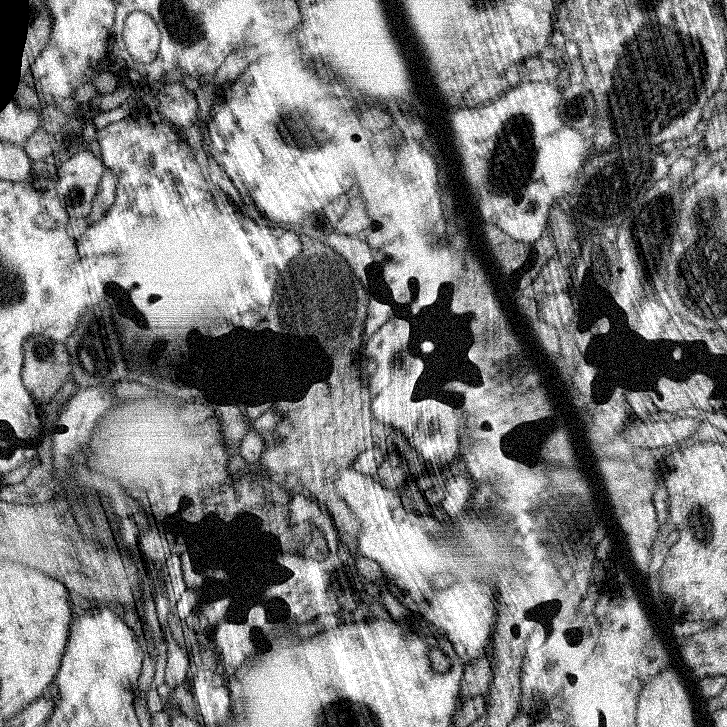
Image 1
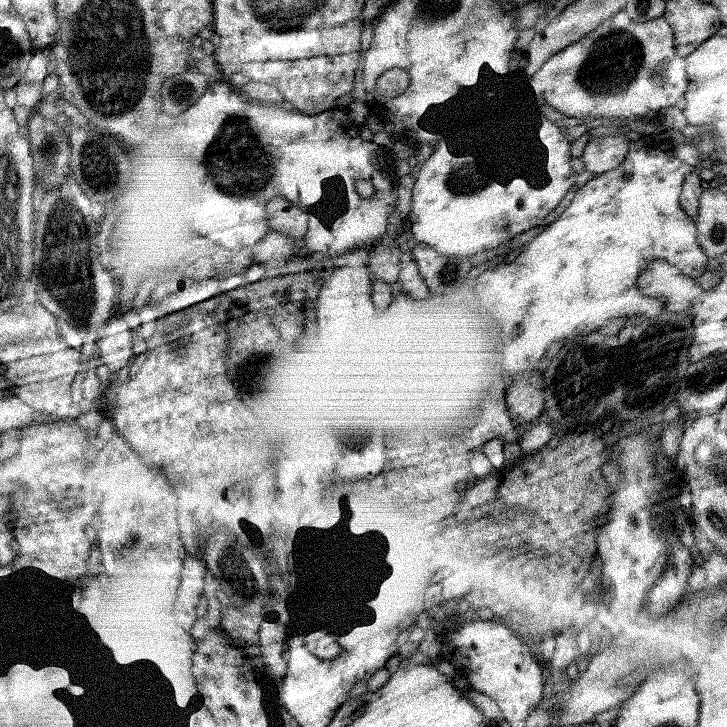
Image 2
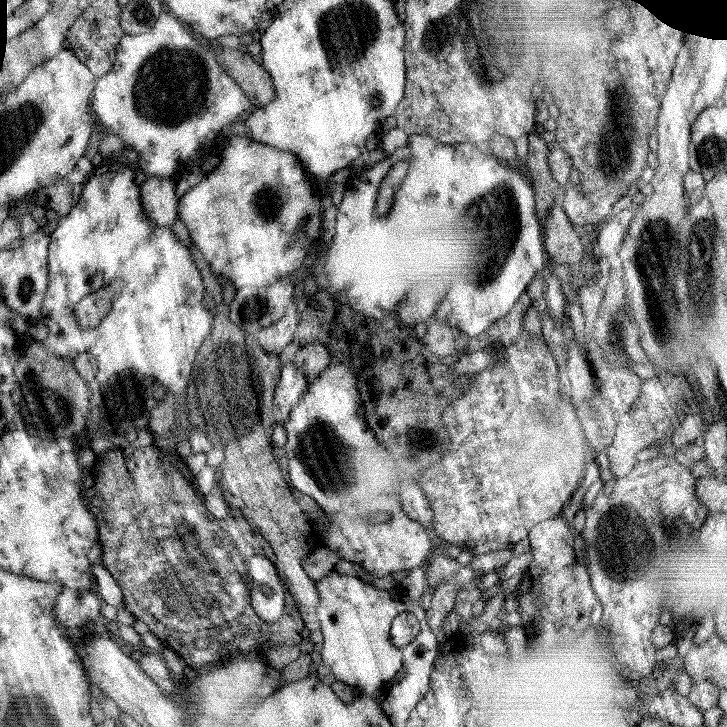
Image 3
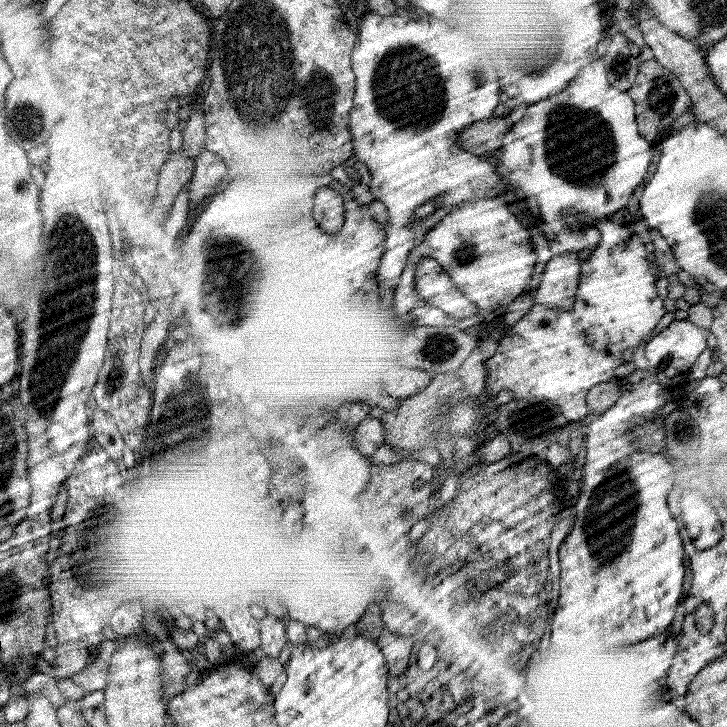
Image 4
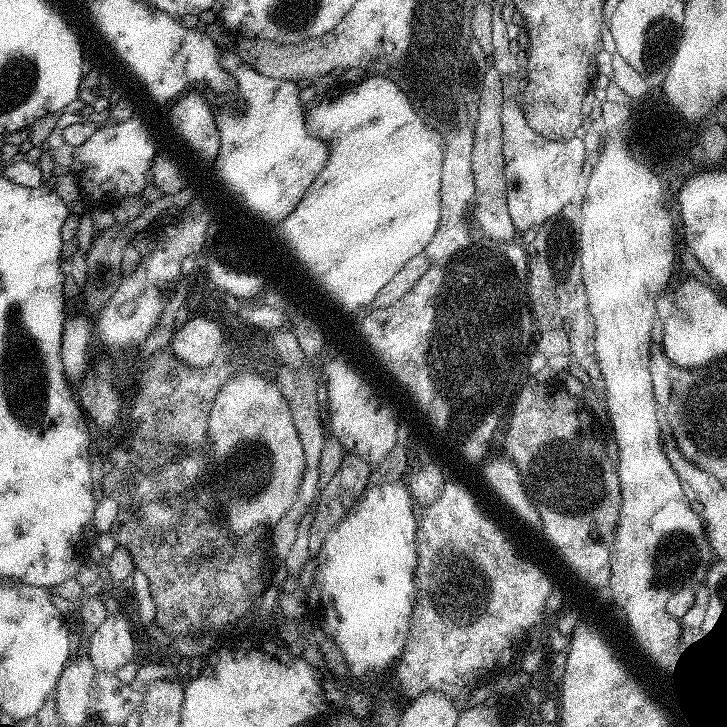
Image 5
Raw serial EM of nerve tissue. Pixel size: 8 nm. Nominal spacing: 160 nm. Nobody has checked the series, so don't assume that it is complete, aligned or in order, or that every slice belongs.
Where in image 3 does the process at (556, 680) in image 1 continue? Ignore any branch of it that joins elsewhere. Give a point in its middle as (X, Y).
(467, 671)

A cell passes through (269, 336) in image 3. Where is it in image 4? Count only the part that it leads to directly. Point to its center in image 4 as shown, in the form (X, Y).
(403, 383)

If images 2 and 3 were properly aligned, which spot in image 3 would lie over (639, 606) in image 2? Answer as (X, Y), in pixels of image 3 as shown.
(40, 586)

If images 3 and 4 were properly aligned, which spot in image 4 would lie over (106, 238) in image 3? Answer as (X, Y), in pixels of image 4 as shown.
(609, 300)

